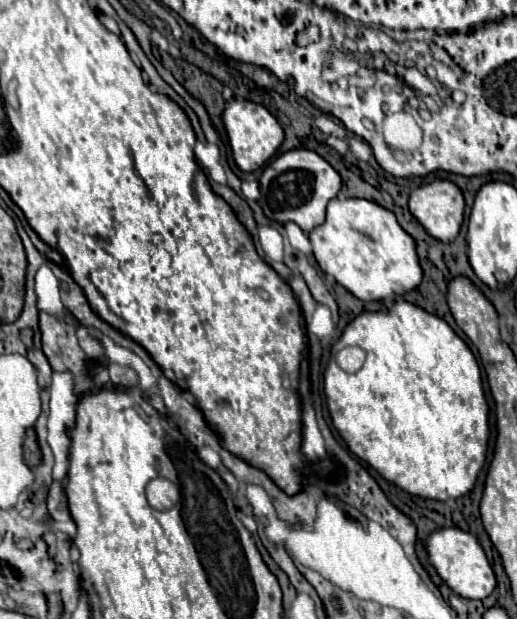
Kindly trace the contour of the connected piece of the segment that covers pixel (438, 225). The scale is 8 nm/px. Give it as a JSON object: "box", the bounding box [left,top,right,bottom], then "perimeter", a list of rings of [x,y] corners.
{"box":[409,178,463,242],"perimeter":[[[435,178],[411,192],[409,210],[437,240],[451,242],[463,222],[463,192],[447,178]]]}

